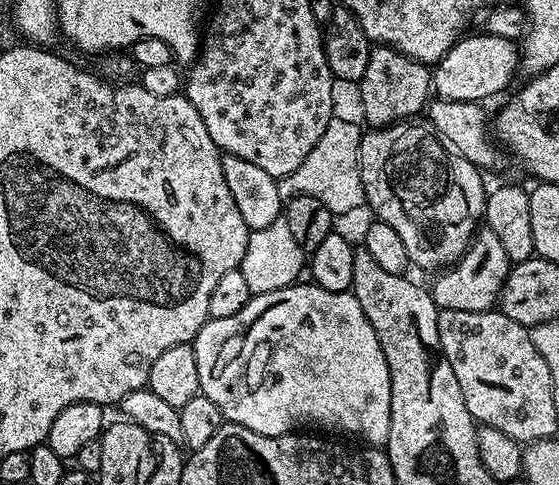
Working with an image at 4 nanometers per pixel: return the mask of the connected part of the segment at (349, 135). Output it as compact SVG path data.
M340 118L330 120L327 130L323 130L323 138L319 138L319 142L311 146L311 154L303 158L303 166L299 166L299 170L280 181L282 197L319 198L319 202L323 202L323 206L327 206L327 210L335 214L353 212L357 207L362 207L365 204L365 191L361 181L359 150L363 128L360 123L358 124L353 120Z

